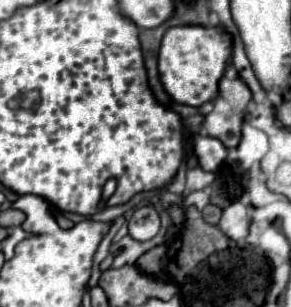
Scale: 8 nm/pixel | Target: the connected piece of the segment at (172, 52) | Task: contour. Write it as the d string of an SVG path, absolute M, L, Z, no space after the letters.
M172 26L166 30L158 54L158 70L160 70L160 80L166 88L166 92L180 104L188 106L202 106L204 102L210 102L218 94L218 82L224 76L226 64L230 60L232 52L232 36L220 28L220 26Z

